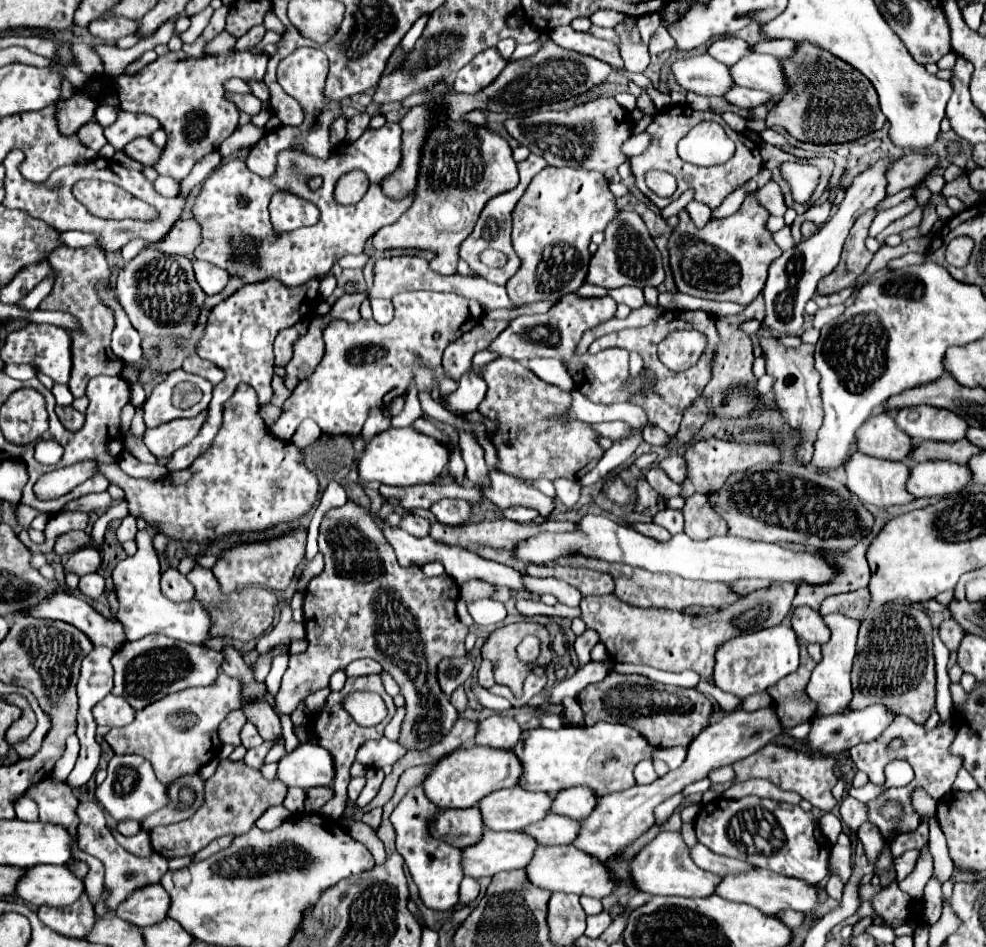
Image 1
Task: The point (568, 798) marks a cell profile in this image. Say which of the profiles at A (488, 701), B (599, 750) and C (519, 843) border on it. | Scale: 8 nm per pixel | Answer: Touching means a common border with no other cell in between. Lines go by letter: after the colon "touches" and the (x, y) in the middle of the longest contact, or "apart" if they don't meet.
A: apart
B: touches (576, 786)
C: apart

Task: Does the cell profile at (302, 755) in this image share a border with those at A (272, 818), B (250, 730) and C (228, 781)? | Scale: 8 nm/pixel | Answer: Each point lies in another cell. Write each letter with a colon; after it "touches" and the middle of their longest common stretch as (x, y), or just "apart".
A: apart
B: apart
C: touches (281, 783)

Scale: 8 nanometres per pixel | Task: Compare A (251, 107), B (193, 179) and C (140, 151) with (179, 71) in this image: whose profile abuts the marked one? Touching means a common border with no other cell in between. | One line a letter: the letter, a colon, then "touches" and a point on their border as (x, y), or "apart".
A: touches (231, 102)
B: touches (197, 161)
C: touches (159, 156)

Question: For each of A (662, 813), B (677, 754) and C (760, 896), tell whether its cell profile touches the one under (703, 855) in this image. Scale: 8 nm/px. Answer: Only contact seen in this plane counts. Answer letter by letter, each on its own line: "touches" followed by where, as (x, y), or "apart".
A: apart
B: apart
C: touches (738, 872)

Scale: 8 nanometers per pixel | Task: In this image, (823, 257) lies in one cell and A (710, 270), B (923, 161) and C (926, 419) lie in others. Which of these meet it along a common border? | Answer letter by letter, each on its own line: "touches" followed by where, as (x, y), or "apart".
A: touches (768, 270)
B: touches (885, 178)
C: apart

